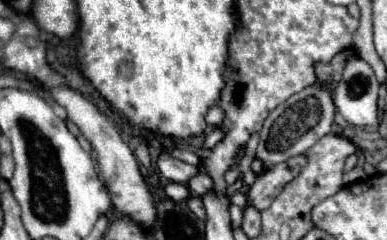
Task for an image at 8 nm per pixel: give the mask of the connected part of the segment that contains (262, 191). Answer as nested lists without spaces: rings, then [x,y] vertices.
[[[294,156],[286,162],[276,164],[268,172],[264,172],[262,176],[258,176],[248,192],[246,206],[266,210],[272,204],[272,200],[282,192],[284,184],[288,184],[292,178],[298,176],[298,172],[302,170],[304,164],[306,164],[306,156]]]

